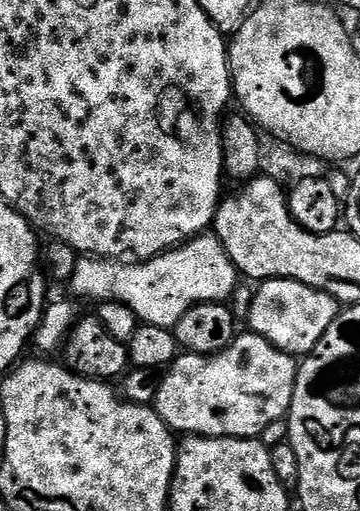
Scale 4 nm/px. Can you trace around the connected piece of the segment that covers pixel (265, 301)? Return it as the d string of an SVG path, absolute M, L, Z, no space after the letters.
M267 280L257 285L258 293L250 304L249 331L262 336L272 346L289 352L295 358L309 356L318 345L320 338L336 322L340 305L328 294L312 286L304 286L295 280Z

